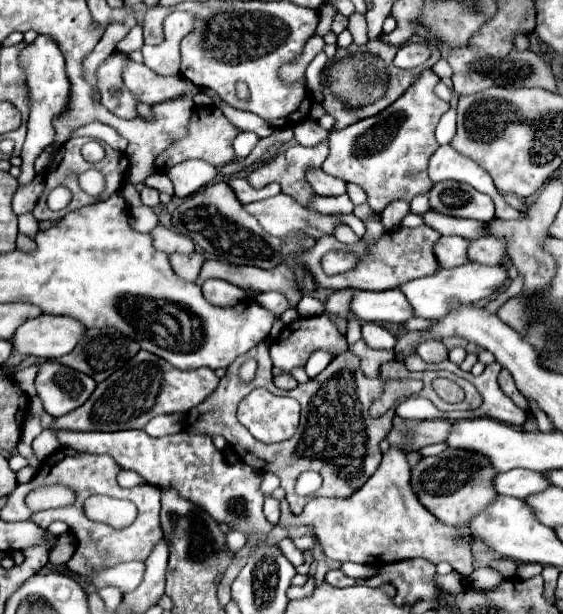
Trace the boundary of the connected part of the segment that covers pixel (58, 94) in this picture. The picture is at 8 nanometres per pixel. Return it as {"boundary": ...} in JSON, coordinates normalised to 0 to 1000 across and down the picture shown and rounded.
{"boundary":[[[69,55],[62,62],[62,68],[44,78],[44,85],[37,85],[37,107],[41,107],[41,117],[44,117],[44,127],[48,127],[48,140],[52,140],[52,150],[55,150],[55,186],[52,186],[52,205],[48,205],[48,225],[44,225],[44,235],[41,235],[41,248],[37,248],[37,257],[41,257],[41,267],[37,267],[37,287],[30,290],[34,300],[52,300],[59,290],[62,290],[62,274],[59,274],[59,264],[66,261],[66,254],[94,235],[94,225],[98,225],[98,212],[94,212],[94,189],[108,186],[115,176],[119,176],[119,166],[123,166],[123,127],[115,121],[115,94],[112,94],[112,85],[105,81],[105,72],[80,59],[80,55]]]}

